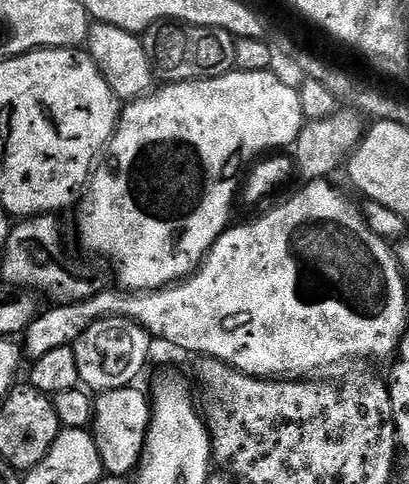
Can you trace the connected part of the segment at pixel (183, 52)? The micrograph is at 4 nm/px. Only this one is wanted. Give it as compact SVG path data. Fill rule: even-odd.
M161 20L148 27L143 35L155 73L165 83L189 82L195 78L217 78L229 74L236 65L235 44L237 39L222 28L189 26L175 20Z

